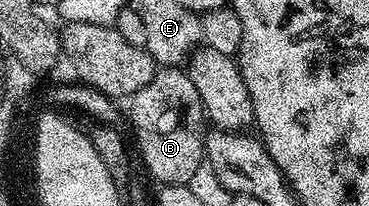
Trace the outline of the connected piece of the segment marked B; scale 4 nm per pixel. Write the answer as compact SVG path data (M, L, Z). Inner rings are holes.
M167 66L158 69L153 79L139 88L139 92L135 92L128 103L129 122L137 137L137 150L150 176L167 186L188 186L191 176L195 176L195 168L203 164L203 107L200 101L188 102L181 95L192 90L193 85L184 69ZM181 110L185 110L185 118L181 118Z

